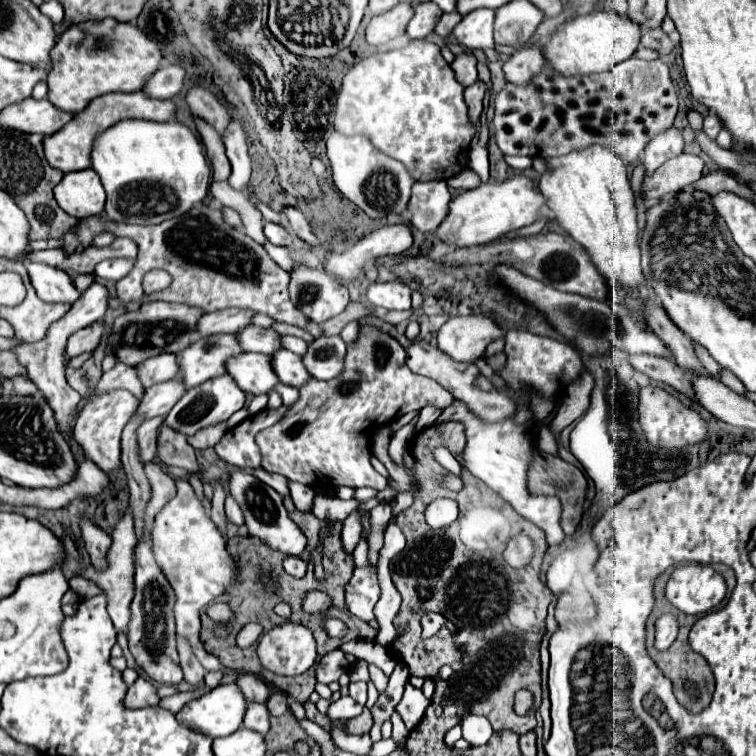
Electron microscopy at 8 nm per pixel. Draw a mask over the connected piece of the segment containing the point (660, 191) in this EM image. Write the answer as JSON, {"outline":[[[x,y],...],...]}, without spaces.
{"outline":[[[681,153],[665,161],[651,177],[643,179],[645,201],[689,187],[691,183],[703,177],[703,167],[705,161],[699,155],[691,155],[691,153]]]}

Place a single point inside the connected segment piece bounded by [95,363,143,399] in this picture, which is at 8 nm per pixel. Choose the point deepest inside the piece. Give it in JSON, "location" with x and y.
{"location":[120,377]}

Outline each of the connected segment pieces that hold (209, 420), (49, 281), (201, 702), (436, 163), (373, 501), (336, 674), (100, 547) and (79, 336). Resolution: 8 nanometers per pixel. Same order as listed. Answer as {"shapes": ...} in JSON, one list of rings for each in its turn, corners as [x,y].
{"shapes":[[[[215,377],[211,381],[205,381],[203,385],[197,385],[195,389],[187,391],[175,405],[173,409],[165,415],[165,425],[187,435],[193,437],[197,435],[201,429],[217,425],[221,421],[227,421],[235,411],[239,411],[245,405],[245,393],[237,387],[237,383],[229,377]]],[[[29,263],[29,279],[43,301],[75,303],[79,297],[79,291],[73,287],[71,277],[63,273],[63,269],[43,263]]],[[[235,683],[219,685],[205,695],[189,701],[177,721],[207,737],[227,737],[243,725],[247,699]]],[[[427,39],[409,41],[401,49],[375,53],[355,63],[343,77],[343,85],[337,95],[335,129],[345,135],[367,135],[377,149],[401,161],[415,181],[447,181],[463,171],[469,143],[475,137],[475,127],[469,123],[467,105],[463,101],[463,85],[455,79],[455,71],[441,57],[439,45]]],[[[371,497],[367,501],[361,501],[361,505],[351,511],[351,515],[343,521],[343,531],[341,531],[341,539],[343,539],[343,545],[345,545],[345,551],[347,553],[353,553],[359,537],[361,537],[361,531],[363,531],[363,515],[367,515],[375,505],[379,505],[379,499],[377,497]]],[[[341,649],[327,653],[317,665],[317,681],[325,685],[329,685],[331,681],[339,681],[339,677],[347,673],[349,667],[351,663],[345,659],[345,653]]],[[[79,515],[79,527],[81,527],[81,533],[83,533],[85,547],[87,547],[89,555],[91,555],[91,563],[97,569],[103,569],[105,555],[107,555],[107,549],[111,545],[111,537],[101,527],[91,523],[85,515]]],[[[97,321],[91,327],[85,327],[85,329],[77,331],[77,333],[73,333],[69,337],[67,345],[65,345],[67,359],[73,359],[73,357],[77,357],[81,353],[91,353],[97,347],[99,339],[101,339],[101,331],[103,331],[103,323]]]]}

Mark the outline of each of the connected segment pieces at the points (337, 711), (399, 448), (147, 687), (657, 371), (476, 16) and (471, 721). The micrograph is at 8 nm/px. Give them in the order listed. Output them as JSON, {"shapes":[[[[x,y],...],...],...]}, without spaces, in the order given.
{"shapes":[[[[341,697],[329,709],[331,719],[351,719],[351,717],[357,717],[361,713],[363,713],[363,707],[357,701],[351,701],[351,697]]],[[[407,423],[407,425],[403,425],[401,429],[395,431],[395,435],[391,439],[391,445],[389,445],[389,455],[395,463],[403,461],[403,453],[407,451],[407,445],[409,445],[413,435],[415,435],[415,425],[413,423]]],[[[139,677],[125,695],[125,705],[129,709],[141,709],[141,707],[155,707],[159,703],[159,697],[155,693],[155,687],[145,681],[143,677]]],[[[633,355],[629,357],[629,365],[641,373],[645,373],[653,381],[661,381],[671,385],[673,389],[693,397],[691,381],[689,377],[671,361],[665,357],[651,357],[651,355]]],[[[475,9],[463,17],[463,21],[453,29],[453,35],[467,49],[493,49],[493,21],[495,11]]],[[[467,715],[463,721],[463,739],[469,741],[469,745],[484,745],[493,733],[494,730],[485,717]]]]}

